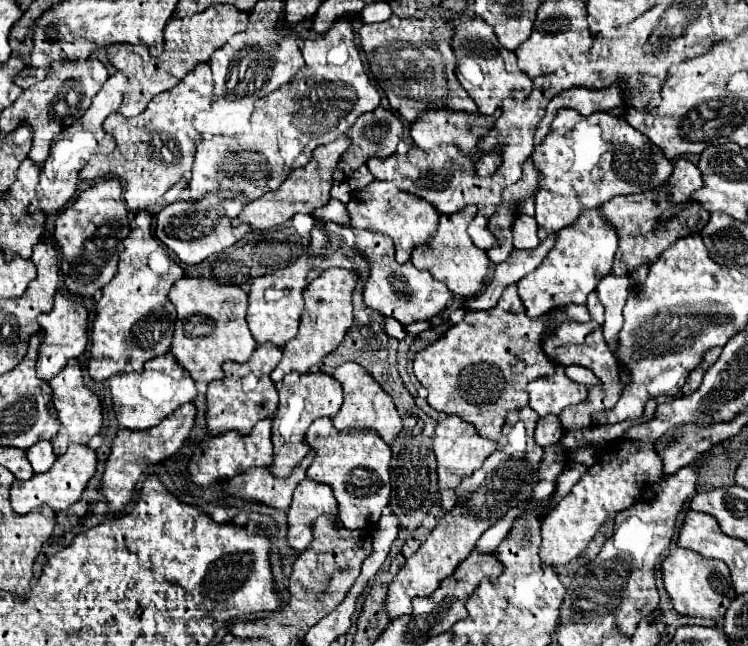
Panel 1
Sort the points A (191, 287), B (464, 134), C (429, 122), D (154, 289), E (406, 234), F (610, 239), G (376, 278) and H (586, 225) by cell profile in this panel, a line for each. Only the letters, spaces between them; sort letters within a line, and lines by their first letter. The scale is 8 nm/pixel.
A
B C
D
E
F H
G

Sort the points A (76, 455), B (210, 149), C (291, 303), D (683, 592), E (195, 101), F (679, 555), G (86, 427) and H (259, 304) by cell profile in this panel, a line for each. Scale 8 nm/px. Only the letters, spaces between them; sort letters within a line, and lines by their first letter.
A
B
C H
D F
E
G

